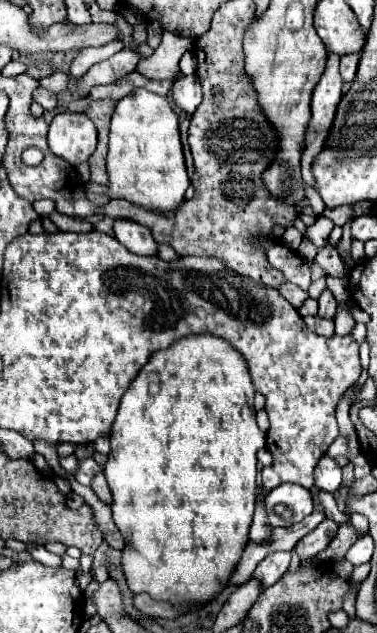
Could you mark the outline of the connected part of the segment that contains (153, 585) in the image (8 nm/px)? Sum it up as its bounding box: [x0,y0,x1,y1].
[103,334,265,612]

